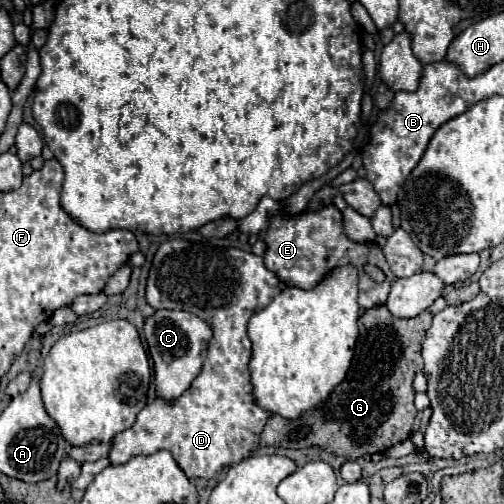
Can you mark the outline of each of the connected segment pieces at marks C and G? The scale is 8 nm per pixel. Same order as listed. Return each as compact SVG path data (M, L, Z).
M160 309L146 319L144 337L148 341L148 351L154 361L156 393L164 399L180 397L202 369L212 339L212 327L188 311Z
M384 305L368 309L358 321L360 335L346 379L322 405L302 413L292 421L272 415L262 429L260 447L306 449L316 445L326 453L342 455L354 461L358 457L384 453L386 449L408 439L418 413L414 407L412 379L424 367L420 345L430 323L430 311L422 311L412 319L398 319Z

